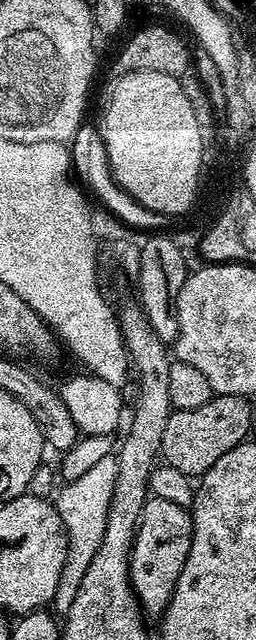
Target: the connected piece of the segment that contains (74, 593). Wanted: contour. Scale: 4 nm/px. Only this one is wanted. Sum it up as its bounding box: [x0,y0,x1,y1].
[50,454,118,619]

